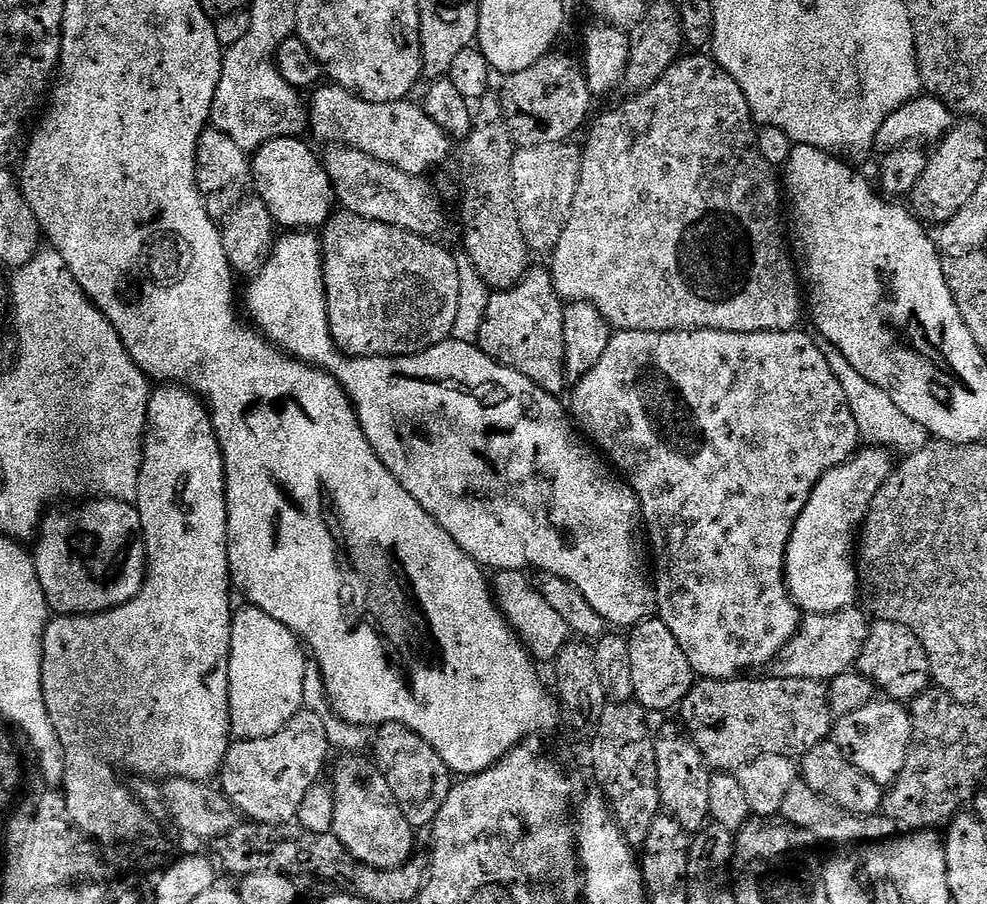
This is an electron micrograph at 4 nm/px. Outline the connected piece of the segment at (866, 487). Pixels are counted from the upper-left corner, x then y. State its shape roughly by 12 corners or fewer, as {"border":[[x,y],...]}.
{"border":[[876,446],[817,482],[788,539],[805,613],[853,607],[854,549],[894,460]]}

